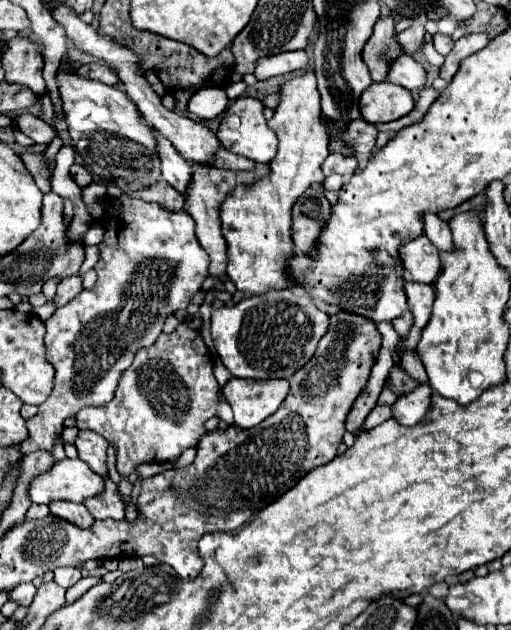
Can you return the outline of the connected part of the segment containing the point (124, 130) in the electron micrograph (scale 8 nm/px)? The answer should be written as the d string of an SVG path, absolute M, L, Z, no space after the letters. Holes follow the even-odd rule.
M56 71L58 91L64 101L64 119L72 137L72 143L80 157L84 159L86 167L90 167L92 177L102 185L116 185L122 189L144 189L162 179L168 181L176 191L184 193L190 177L192 167L186 159L174 151L174 145L168 139L162 139L158 131L150 129L134 103L128 99L126 93L118 91L116 87L108 87L100 81L78 77L76 71ZM158 151L158 155L156 155ZM160 157L160 159L158 159ZM162 163L162 167L160 167Z

